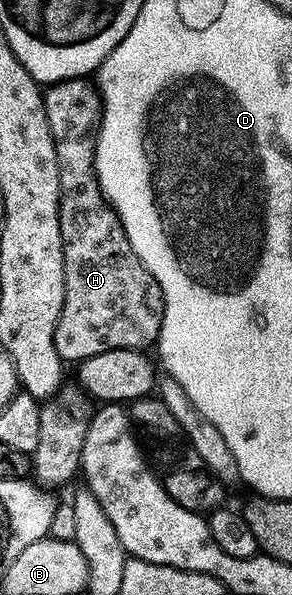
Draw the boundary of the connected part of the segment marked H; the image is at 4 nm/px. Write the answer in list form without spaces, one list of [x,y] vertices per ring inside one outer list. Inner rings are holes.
[[[86,78],[66,79],[52,83],[43,91],[43,104],[49,121],[51,136],[59,162],[59,224],[63,238],[63,268],[65,269],[65,297],[61,317],[55,330],[57,353],[67,365],[78,365],[84,359],[109,353],[113,349],[147,349],[154,344],[163,324],[163,294],[161,285],[145,269],[133,253],[118,212],[107,202],[95,176],[95,141],[99,122],[103,119],[103,100],[98,86]]]

